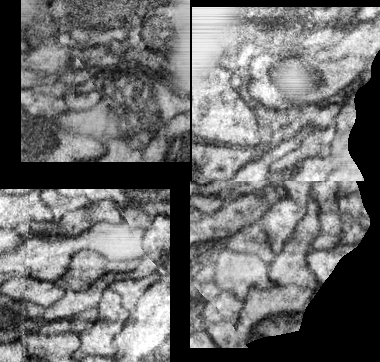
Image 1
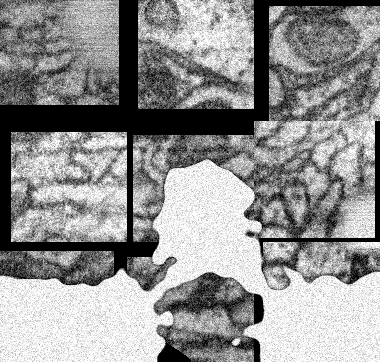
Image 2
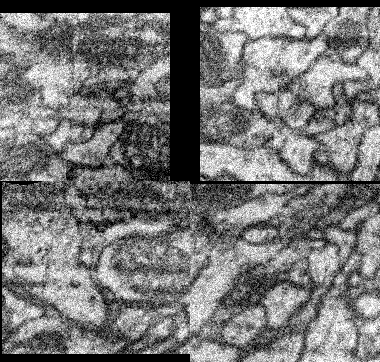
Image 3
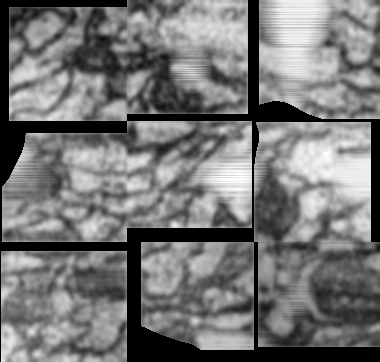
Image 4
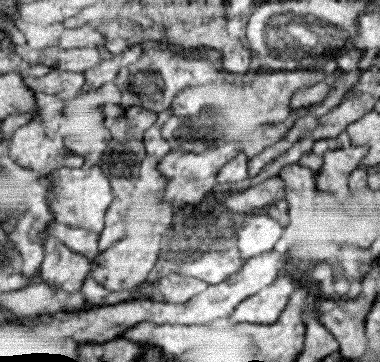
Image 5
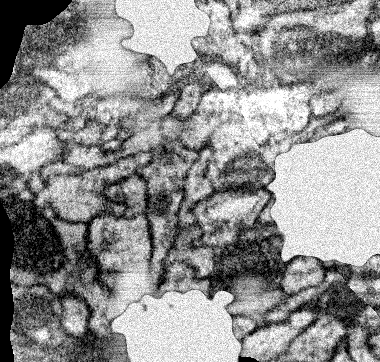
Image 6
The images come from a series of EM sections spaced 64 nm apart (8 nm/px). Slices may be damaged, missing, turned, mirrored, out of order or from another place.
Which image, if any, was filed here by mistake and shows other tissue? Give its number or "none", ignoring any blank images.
none

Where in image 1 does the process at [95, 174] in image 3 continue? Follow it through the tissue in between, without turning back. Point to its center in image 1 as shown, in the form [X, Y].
[119, 155]

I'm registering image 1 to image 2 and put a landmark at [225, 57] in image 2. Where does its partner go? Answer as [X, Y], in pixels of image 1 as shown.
[198, 109]

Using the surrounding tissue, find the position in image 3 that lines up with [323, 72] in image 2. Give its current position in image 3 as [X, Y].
[155, 299]

